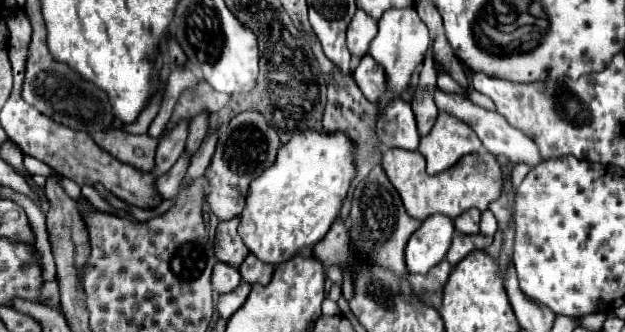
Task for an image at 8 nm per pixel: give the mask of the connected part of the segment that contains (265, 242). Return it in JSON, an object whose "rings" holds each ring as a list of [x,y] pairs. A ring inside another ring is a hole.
{"rings":[[[319,131],[299,133],[279,149],[273,167],[251,183],[241,213],[239,235],[257,259],[279,265],[325,237],[355,175],[351,149],[351,141],[343,133],[325,135]]]}

